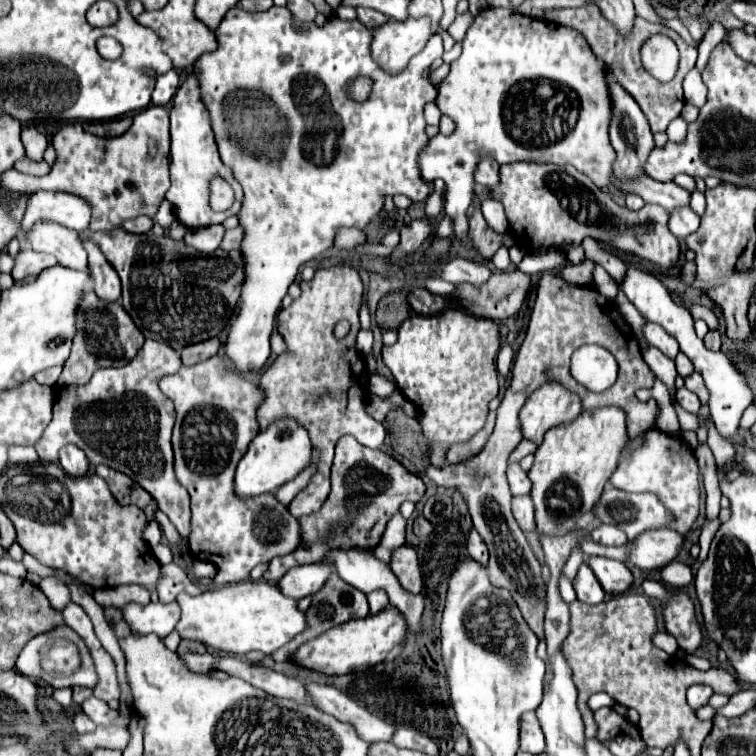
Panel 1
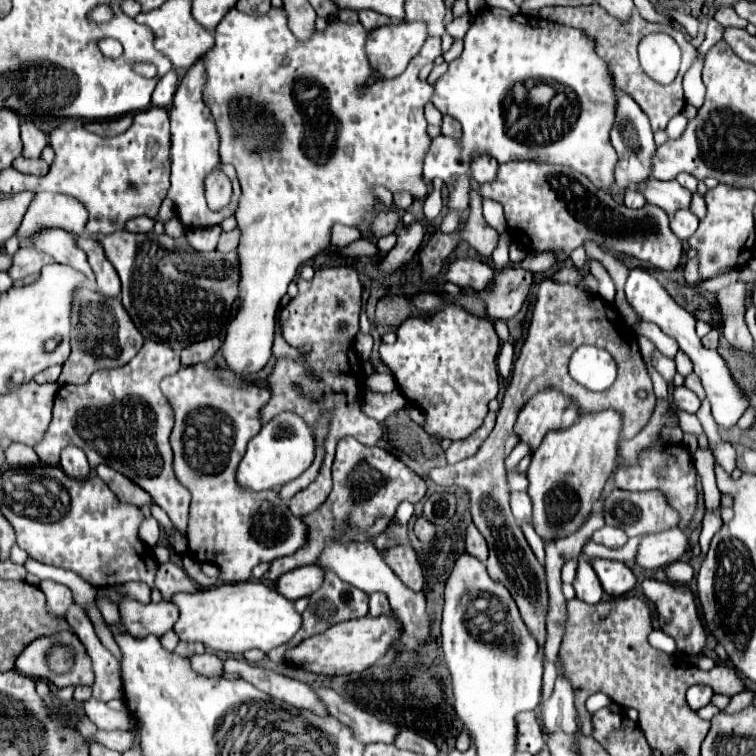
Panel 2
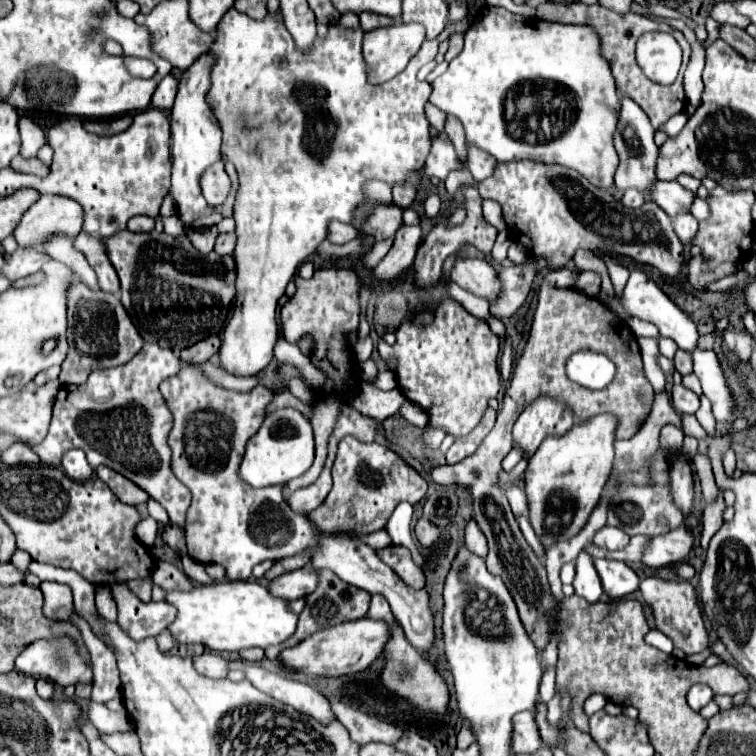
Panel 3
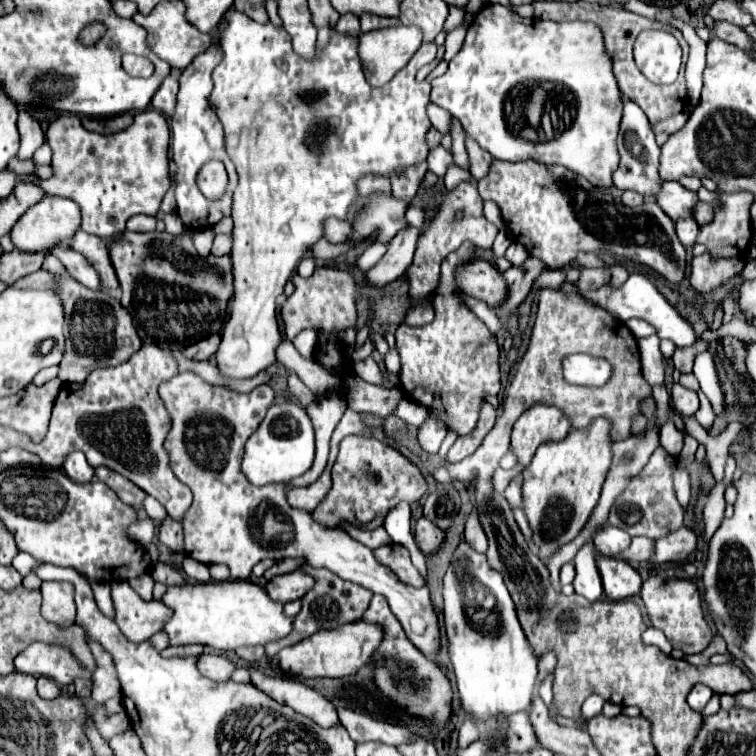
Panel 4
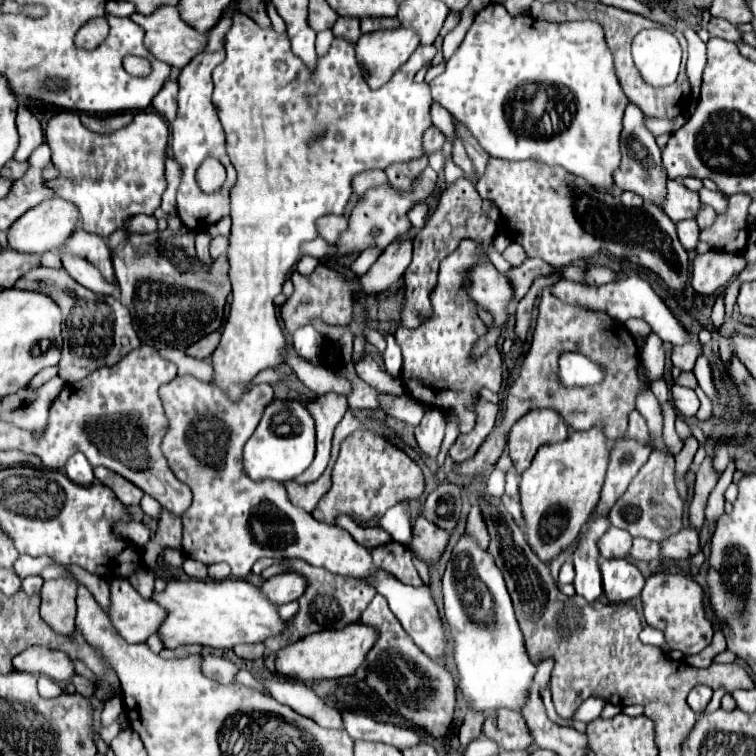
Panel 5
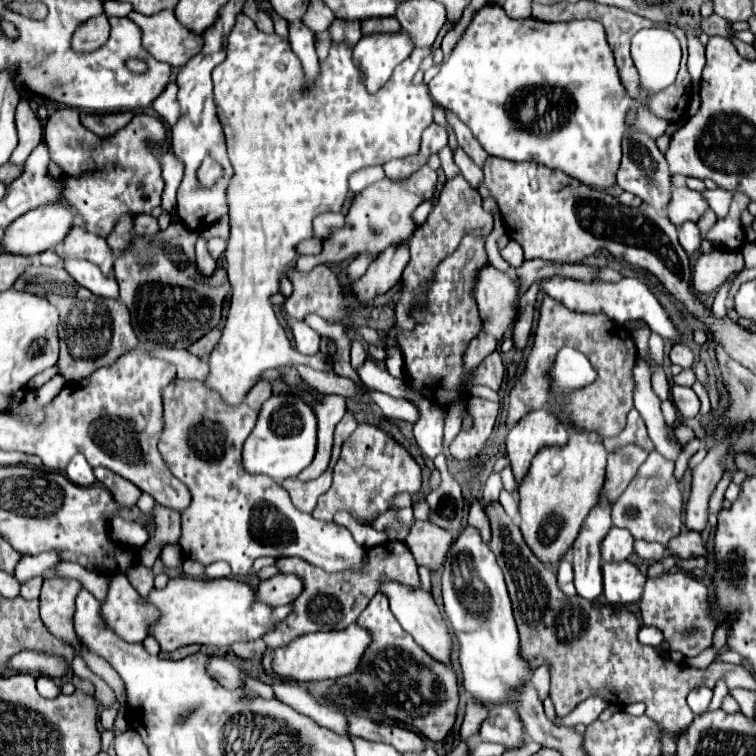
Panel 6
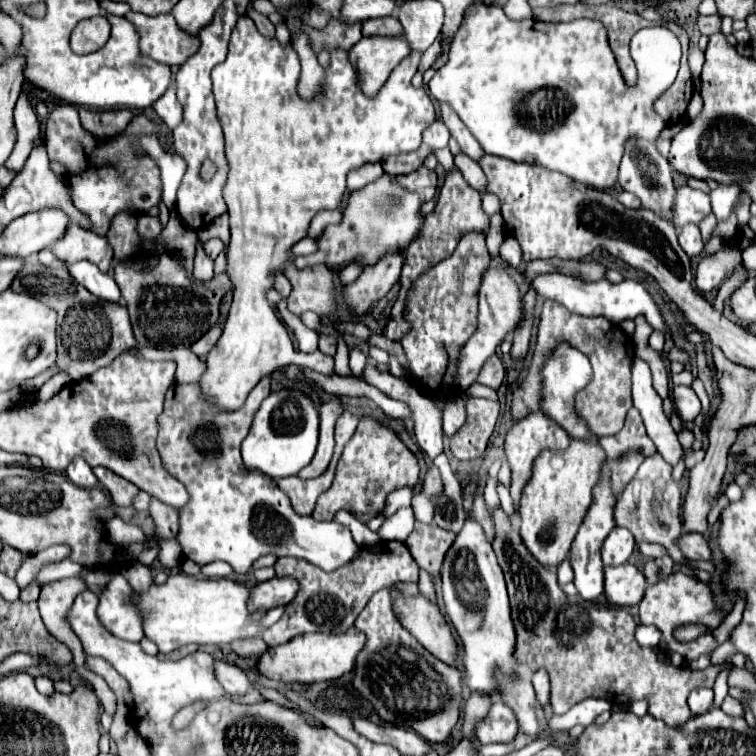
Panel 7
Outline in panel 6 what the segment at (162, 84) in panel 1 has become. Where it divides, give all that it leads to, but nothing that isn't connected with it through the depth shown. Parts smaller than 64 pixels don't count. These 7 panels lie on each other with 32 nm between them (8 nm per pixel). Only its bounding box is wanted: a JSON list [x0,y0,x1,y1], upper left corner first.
[154,82,180,128]

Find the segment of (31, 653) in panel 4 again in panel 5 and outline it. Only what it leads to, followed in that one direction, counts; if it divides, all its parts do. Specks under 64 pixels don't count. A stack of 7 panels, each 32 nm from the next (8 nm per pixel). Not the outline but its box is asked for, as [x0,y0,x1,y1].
[12,646,76,682]

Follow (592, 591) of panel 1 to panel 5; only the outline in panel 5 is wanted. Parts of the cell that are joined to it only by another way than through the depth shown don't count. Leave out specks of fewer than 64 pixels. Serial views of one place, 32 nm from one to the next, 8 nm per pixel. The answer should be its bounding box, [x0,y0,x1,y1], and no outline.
[572,512,610,602]

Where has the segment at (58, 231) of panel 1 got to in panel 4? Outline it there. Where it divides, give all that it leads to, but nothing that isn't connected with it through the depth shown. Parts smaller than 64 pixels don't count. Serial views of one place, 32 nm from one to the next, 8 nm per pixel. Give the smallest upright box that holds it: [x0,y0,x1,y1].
[52,242,104,290]

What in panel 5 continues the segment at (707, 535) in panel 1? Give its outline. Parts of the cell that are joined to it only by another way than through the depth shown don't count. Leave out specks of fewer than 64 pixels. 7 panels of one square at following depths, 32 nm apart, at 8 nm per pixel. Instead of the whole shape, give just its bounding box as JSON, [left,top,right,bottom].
[706,462,734,532]

